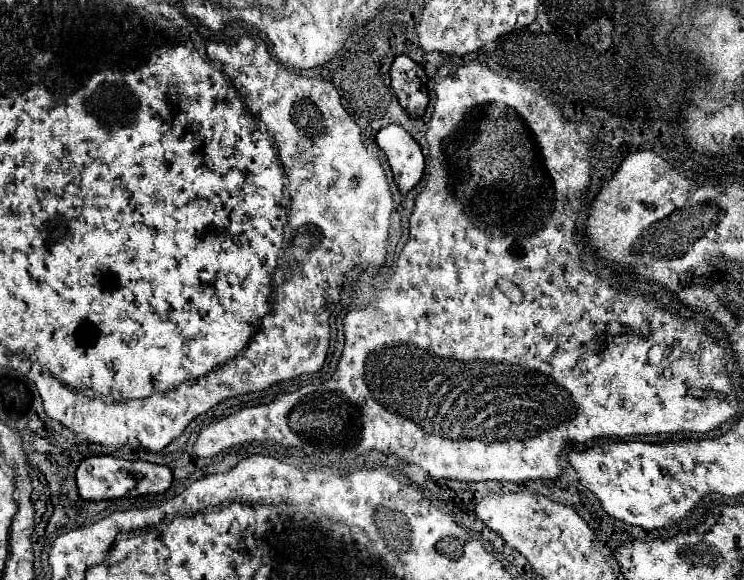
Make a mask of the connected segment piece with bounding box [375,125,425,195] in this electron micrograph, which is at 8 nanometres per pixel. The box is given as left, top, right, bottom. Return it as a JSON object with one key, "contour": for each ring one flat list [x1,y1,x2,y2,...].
{"contour":[[387,125,379,129,375,141,387,155,399,191,405,195,419,183,425,169,419,143,401,125]]}

